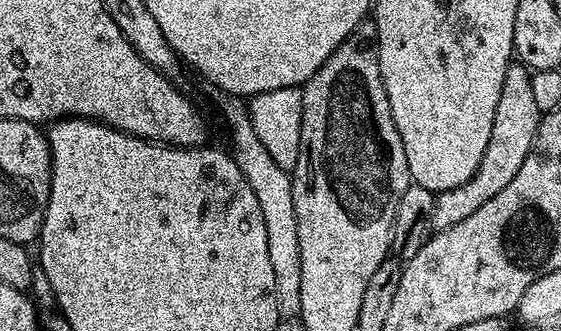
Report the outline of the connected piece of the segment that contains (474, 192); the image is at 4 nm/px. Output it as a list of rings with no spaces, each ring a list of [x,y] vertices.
[[[510,65],[507,77],[503,81],[503,89],[499,97],[499,105],[493,109],[493,124],[491,125],[491,141],[487,145],[487,153],[483,153],[483,161],[479,169],[463,185],[450,191],[440,192],[436,196],[437,204],[433,214],[434,232],[446,231],[451,225],[459,225],[479,205],[487,205],[495,193],[503,193],[507,185],[519,173],[523,161],[527,161],[527,153],[533,151],[533,142],[537,136],[537,127],[540,125],[543,113],[535,105],[535,96],[531,89],[531,74],[524,66]]]

